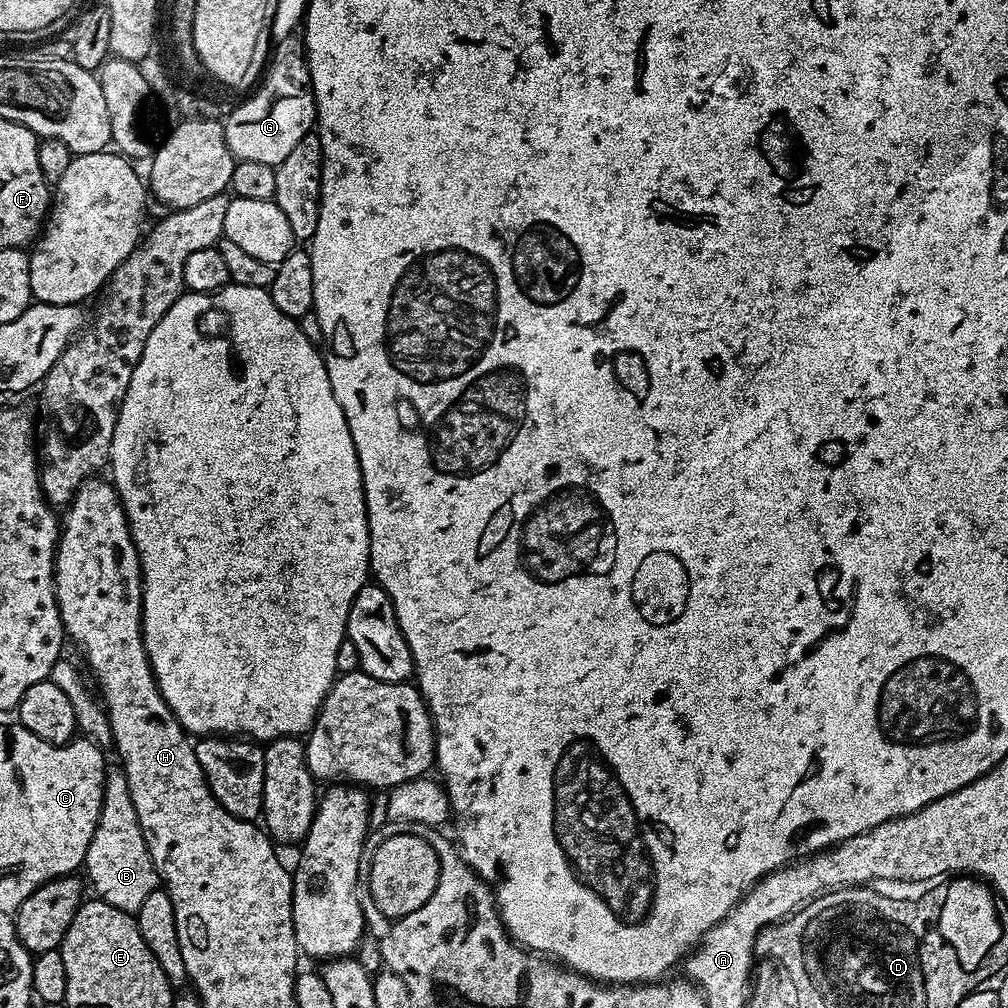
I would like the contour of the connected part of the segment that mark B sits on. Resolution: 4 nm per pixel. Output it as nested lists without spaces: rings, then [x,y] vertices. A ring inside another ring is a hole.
[[[109,767],[104,773],[104,797],[102,798],[102,810],[98,818],[98,826],[94,830],[94,838],[90,838],[88,853],[84,859],[83,867],[88,868],[87,883],[90,885],[99,899],[105,900],[110,906],[114,906],[123,912],[134,914],[150,898],[150,894],[157,891],[161,883],[160,873],[156,871],[152,855],[148,853],[148,844],[144,841],[144,832],[138,822],[138,814],[134,810],[134,798],[130,798],[130,782],[126,778],[123,767]]]

